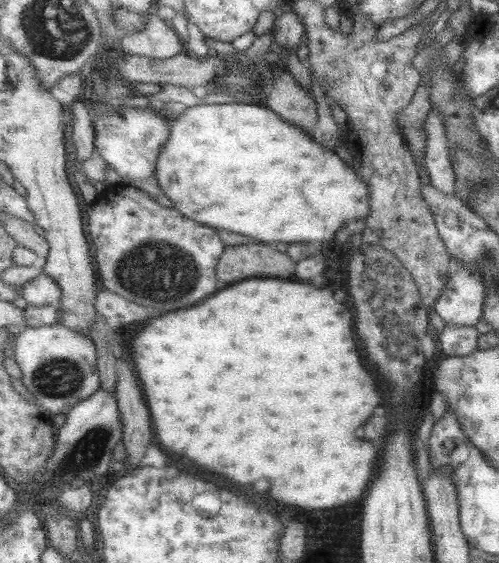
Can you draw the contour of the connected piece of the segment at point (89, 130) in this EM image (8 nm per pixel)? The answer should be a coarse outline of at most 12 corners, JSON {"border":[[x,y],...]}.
{"border":[[81,101],[69,105],[72,143],[78,161],[97,155],[91,108]]}

